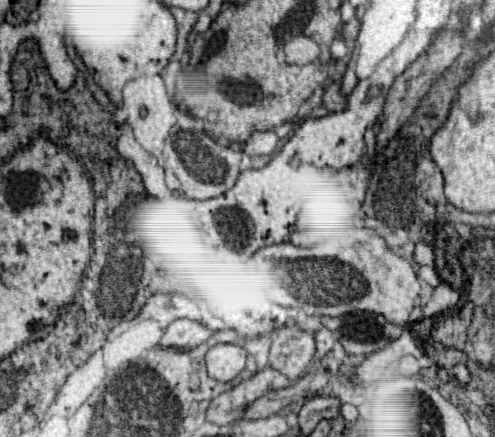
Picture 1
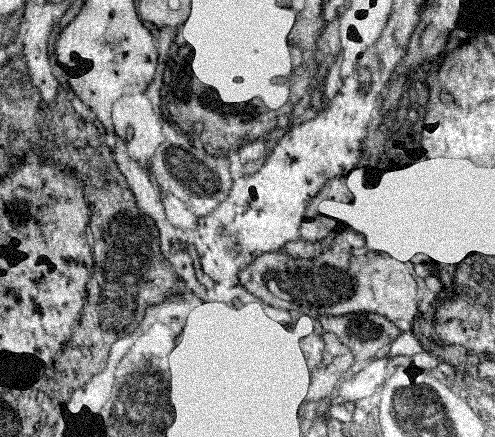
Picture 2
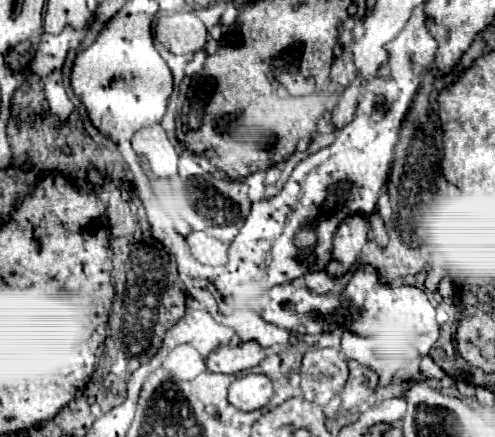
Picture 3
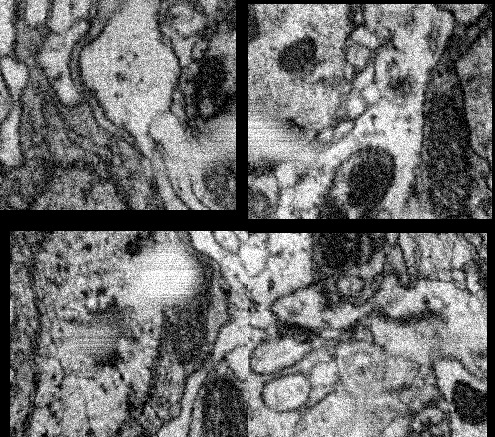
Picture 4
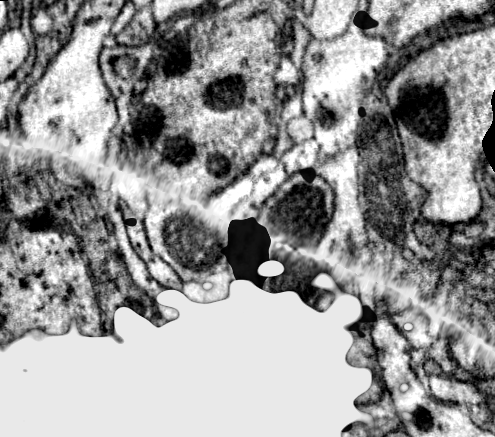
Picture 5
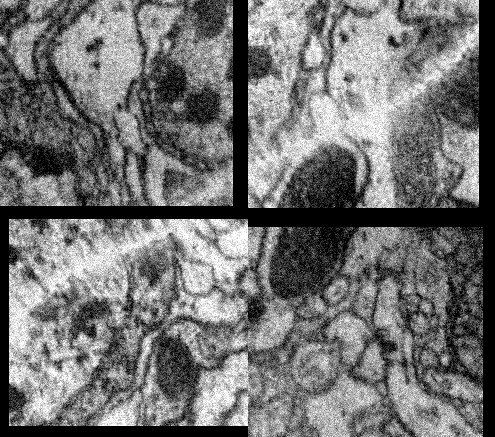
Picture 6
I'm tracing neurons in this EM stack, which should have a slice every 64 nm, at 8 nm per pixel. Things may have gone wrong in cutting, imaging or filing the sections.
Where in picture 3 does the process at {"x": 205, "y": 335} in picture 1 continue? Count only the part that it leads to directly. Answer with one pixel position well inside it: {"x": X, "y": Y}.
{"x": 235, "y": 359}

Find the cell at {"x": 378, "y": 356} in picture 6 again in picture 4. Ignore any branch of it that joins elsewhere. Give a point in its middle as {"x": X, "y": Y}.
{"x": 400, "y": 374}

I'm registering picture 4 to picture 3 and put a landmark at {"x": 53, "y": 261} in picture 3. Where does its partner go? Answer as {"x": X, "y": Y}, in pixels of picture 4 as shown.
{"x": 101, "y": 279}

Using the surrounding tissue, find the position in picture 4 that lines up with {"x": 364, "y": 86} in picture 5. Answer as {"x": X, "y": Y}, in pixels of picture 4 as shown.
{"x": 433, "y": 56}

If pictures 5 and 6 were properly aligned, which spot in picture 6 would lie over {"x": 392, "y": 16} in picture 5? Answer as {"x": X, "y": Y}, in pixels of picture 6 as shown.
{"x": 428, "y": 4}

